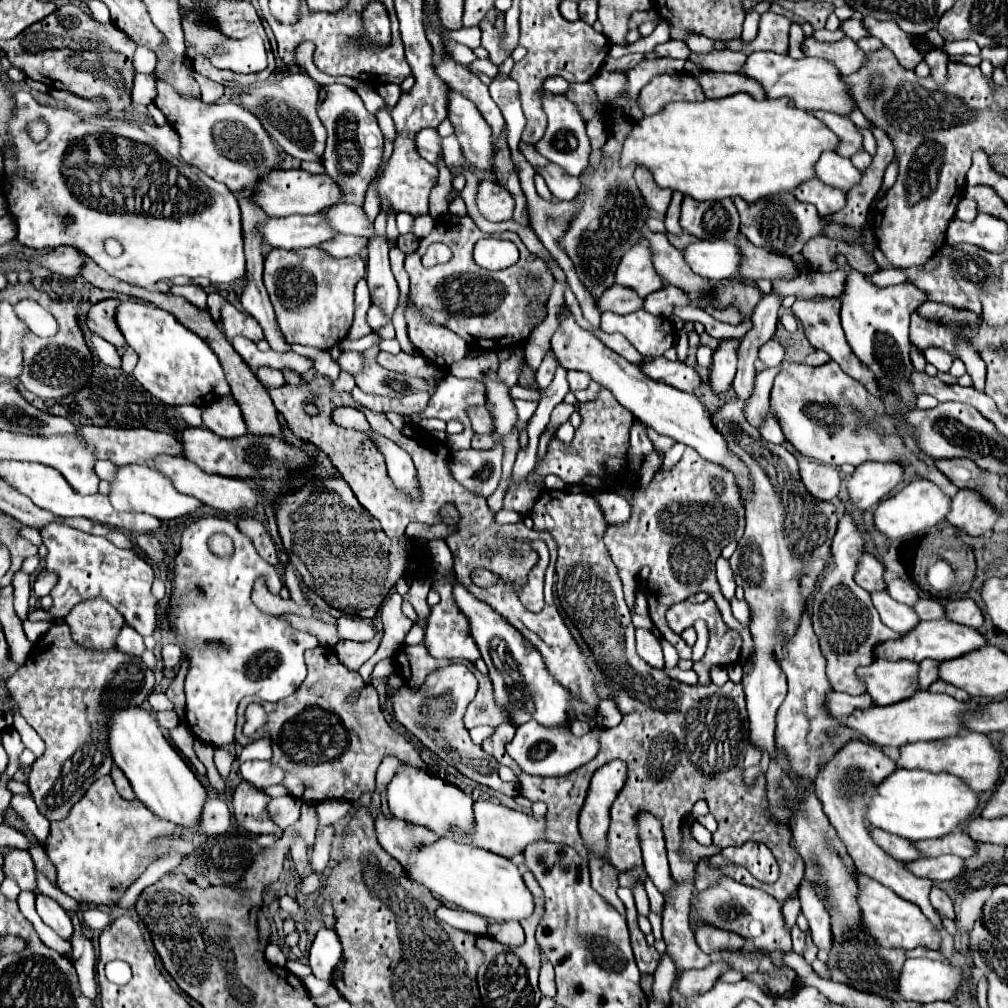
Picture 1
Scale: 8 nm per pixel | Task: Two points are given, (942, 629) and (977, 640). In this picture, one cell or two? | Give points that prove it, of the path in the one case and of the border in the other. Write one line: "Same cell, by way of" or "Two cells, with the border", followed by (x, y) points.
Same cell, by way of (968, 640)

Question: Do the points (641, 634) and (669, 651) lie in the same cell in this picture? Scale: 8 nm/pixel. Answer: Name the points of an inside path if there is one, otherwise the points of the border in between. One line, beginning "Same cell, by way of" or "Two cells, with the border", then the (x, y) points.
Two cells, with the border (650, 630), (653, 633), (653, 635), (655, 635), (655, 637), (659, 639), (661, 648), (663, 649), (664, 665)

